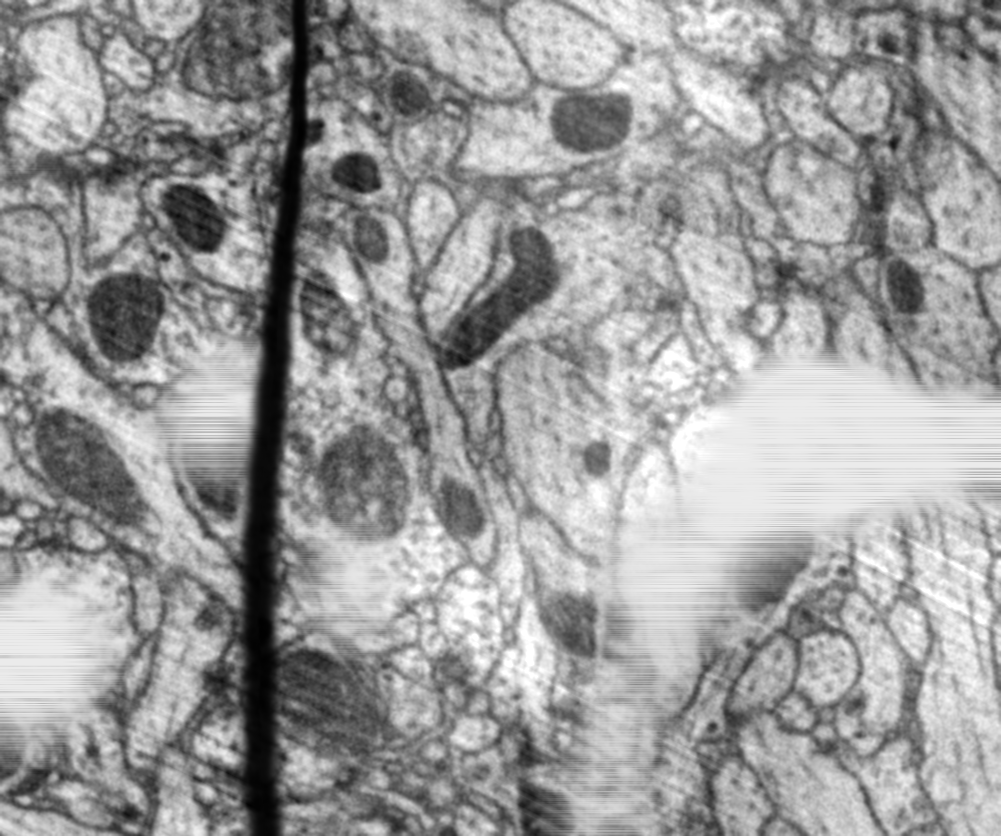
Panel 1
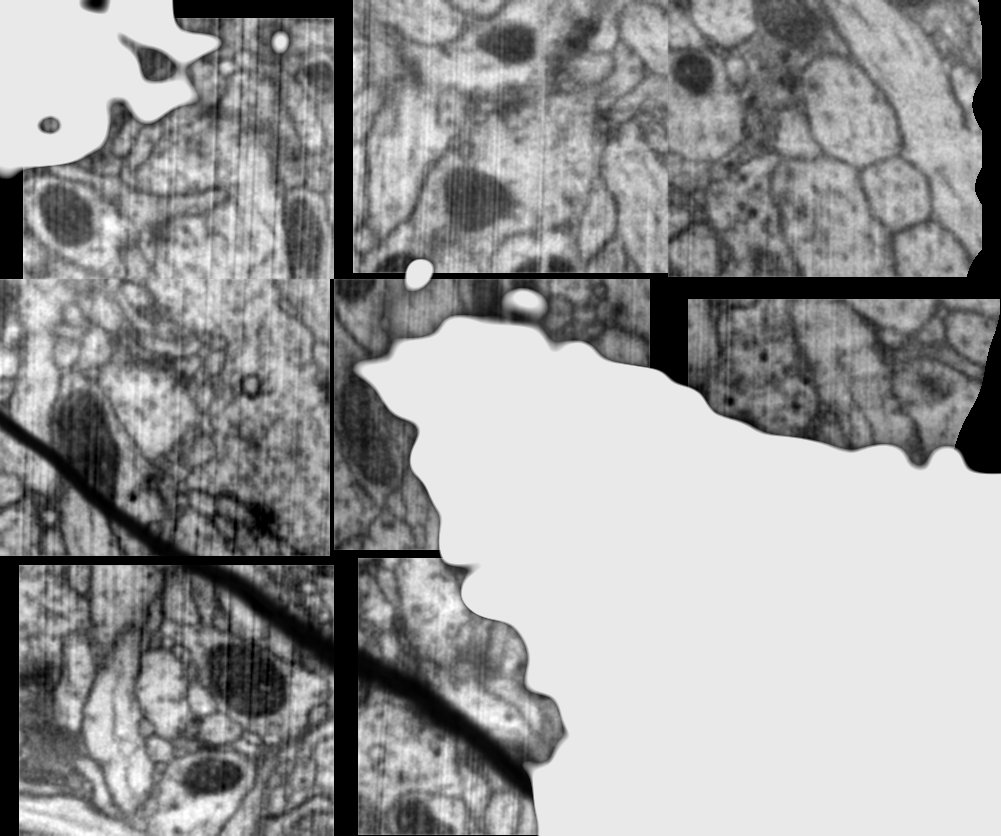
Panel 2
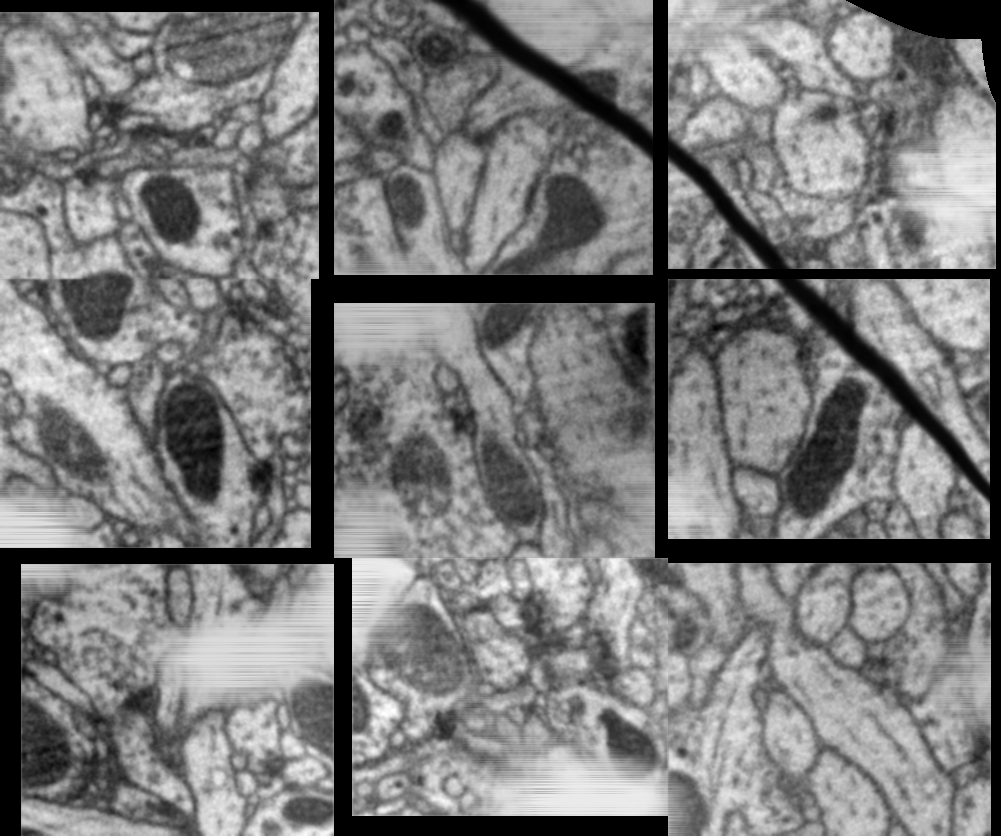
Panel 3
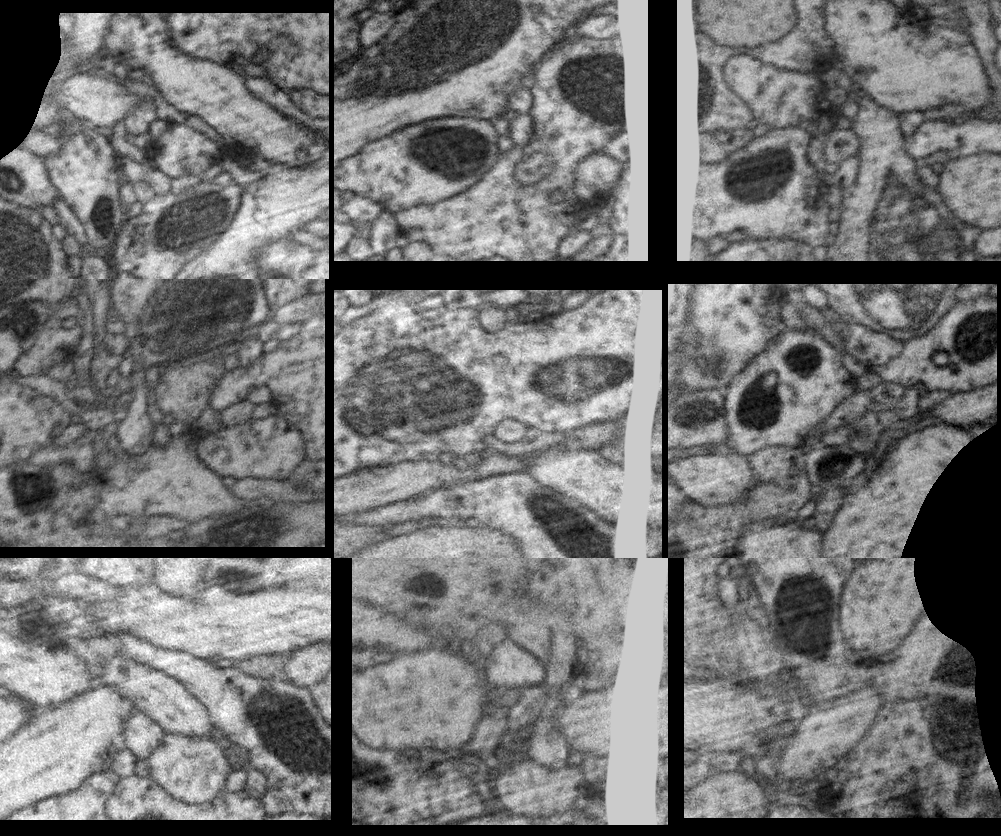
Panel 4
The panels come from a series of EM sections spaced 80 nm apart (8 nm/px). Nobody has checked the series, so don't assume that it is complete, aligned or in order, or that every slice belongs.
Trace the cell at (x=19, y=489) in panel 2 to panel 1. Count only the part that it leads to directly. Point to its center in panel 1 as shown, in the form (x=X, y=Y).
(x=84, y=537)

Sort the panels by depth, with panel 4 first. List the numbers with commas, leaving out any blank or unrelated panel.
4, 1, 3, 2

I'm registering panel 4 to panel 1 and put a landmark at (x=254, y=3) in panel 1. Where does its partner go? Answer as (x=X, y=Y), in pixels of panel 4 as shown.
(x=944, y=290)

